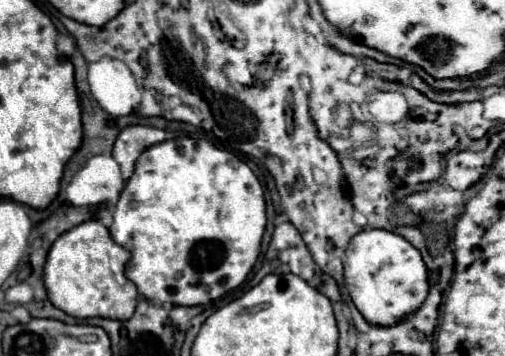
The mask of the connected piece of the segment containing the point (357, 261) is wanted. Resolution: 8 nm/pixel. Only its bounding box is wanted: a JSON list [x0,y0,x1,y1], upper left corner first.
[345,229,429,325]

